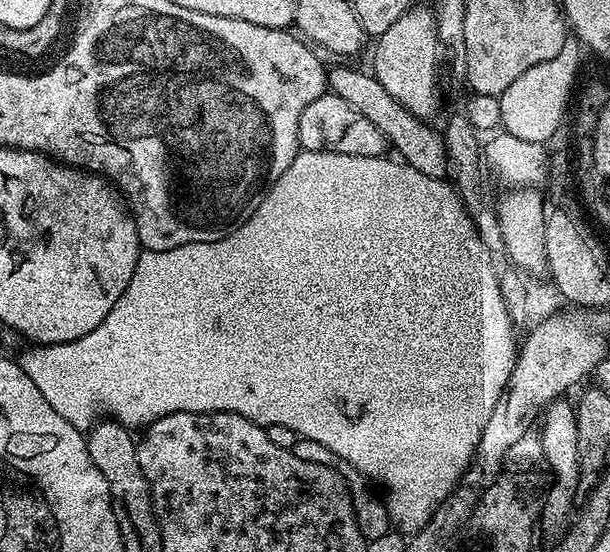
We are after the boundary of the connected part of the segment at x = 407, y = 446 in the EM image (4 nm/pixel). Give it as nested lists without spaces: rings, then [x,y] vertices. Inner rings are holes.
[[[302,151],[272,184],[262,204],[228,237],[215,243],[193,243],[167,251],[143,250],[136,261],[132,281],[128,289],[124,289],[120,301],[116,301],[112,313],[108,313],[92,333],[84,333],[84,337],[76,341],[31,346],[31,351],[20,356],[24,373],[28,373],[36,389],[44,393],[44,401],[48,401],[68,425],[83,433],[89,432],[103,416],[131,429],[145,429],[160,417],[177,411],[197,415],[227,411],[264,428],[285,425],[303,439],[320,441],[324,449],[332,449],[335,460],[342,462],[343,459],[364,478],[371,479],[382,490],[381,503],[399,532],[421,530],[474,461],[484,425],[488,425],[488,417],[492,417],[492,409],[496,409],[496,401],[505,391],[514,368],[516,323],[510,317],[508,300],[500,293],[494,258],[480,239],[453,182],[424,177],[420,169],[412,169],[397,158],[390,158]]]

